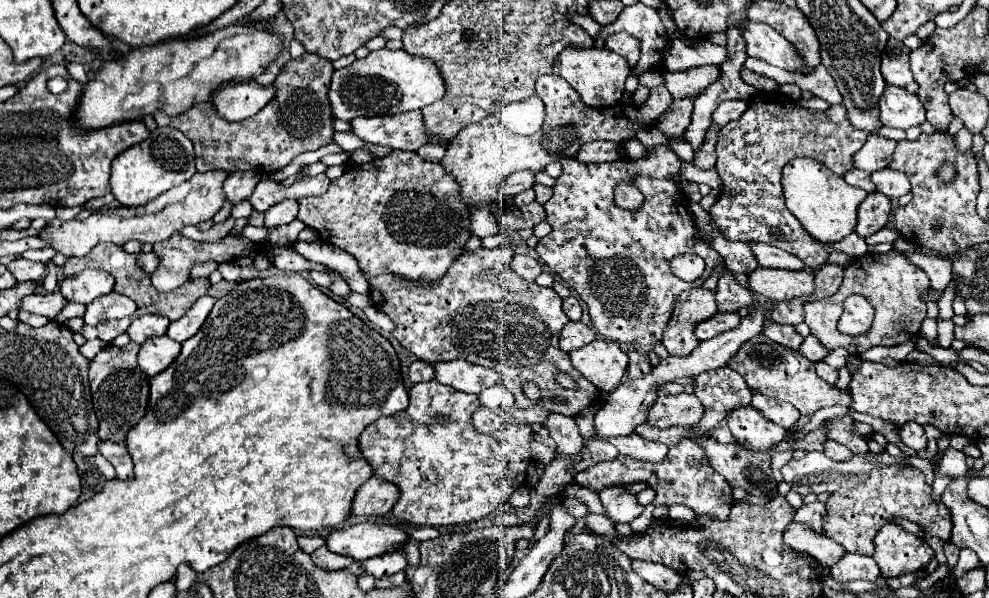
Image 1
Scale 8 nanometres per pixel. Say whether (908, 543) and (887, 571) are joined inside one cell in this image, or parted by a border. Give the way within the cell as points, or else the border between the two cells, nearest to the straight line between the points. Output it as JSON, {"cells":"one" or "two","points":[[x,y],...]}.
{"cells":"one","points":[[899,555],[895,563],[886,567]]}

